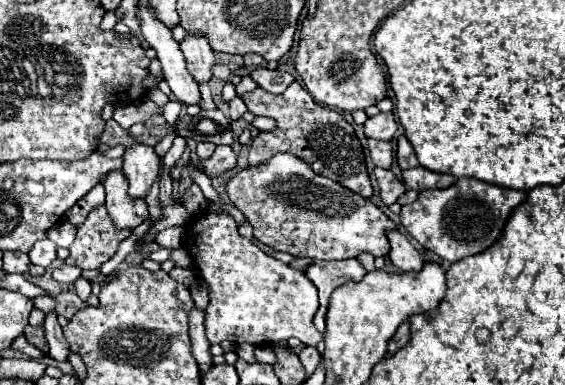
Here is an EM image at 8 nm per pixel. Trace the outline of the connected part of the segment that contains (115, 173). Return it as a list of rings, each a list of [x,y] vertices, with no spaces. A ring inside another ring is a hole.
[[[111,170],[103,182],[107,190],[107,210],[119,228],[137,228],[147,218],[145,200],[129,196],[129,184],[123,170]]]

